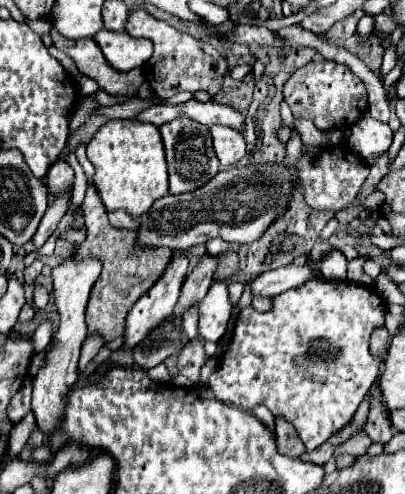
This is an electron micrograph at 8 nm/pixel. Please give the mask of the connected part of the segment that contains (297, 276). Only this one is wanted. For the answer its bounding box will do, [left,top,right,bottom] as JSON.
[249,265,313,297]

